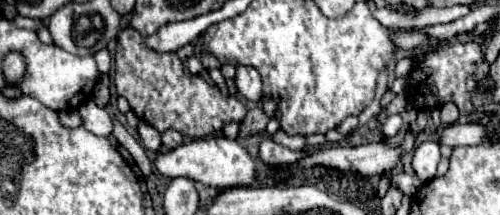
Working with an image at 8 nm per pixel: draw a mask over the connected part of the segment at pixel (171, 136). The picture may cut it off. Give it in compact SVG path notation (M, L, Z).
M173 129L165 131L161 135L161 139L163 139L163 147L165 149L175 149L175 147L179 147L183 143L183 135L179 131L173 131Z

